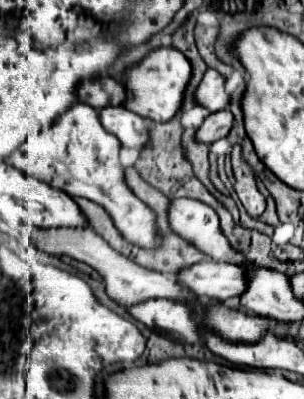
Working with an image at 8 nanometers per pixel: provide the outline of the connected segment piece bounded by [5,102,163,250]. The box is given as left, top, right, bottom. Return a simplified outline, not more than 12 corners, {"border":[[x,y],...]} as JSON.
{"border":[[77,102],[11,166],[107,210],[157,250],[157,216],[125,184],[121,142]]}

